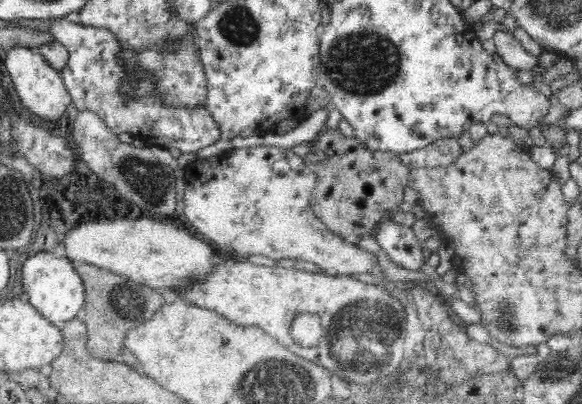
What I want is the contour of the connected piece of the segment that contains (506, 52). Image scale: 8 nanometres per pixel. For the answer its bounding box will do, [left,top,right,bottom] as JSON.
[493,31,538,75]

